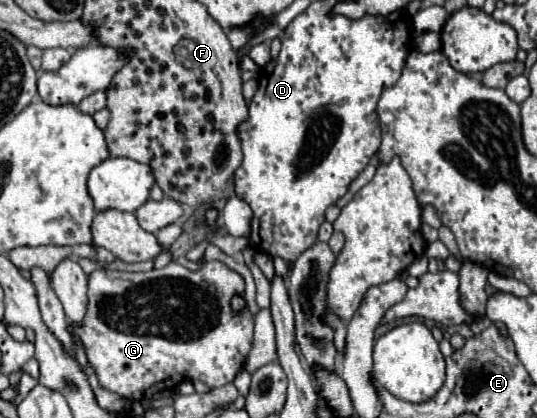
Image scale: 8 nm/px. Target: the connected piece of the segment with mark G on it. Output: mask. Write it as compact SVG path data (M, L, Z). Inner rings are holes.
M172 261L162 269L120 273L118 277L106 269L96 269L88 277L86 315L80 325L72 327L86 351L88 363L94 367L100 387L118 393L128 401L150 399L156 391L176 389L182 381L192 379L214 389L234 379L234 375L244 367L252 347L254 319L248 309L242 315L232 313L230 299L234 293L244 293L244 279L220 261L204 263L198 271L190 271Z

